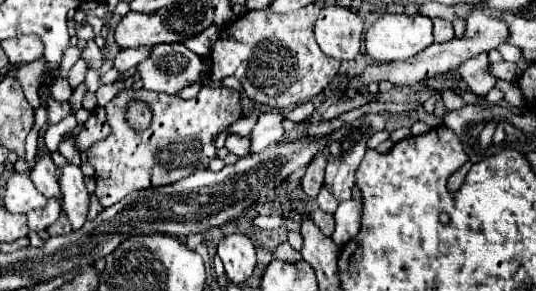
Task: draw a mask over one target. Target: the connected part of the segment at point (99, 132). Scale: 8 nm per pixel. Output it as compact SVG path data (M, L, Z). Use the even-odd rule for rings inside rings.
M96 107L76 137L76 149L88 151L96 141L106 139L108 135L110 135L110 127L106 123L106 111L104 107Z

